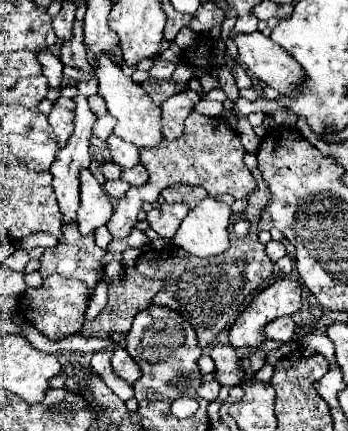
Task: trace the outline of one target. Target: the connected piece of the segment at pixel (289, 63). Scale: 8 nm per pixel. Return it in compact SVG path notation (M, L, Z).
M262 32L234 34L230 38L238 46L240 62L280 94L290 96L304 80L304 72L296 60Z

